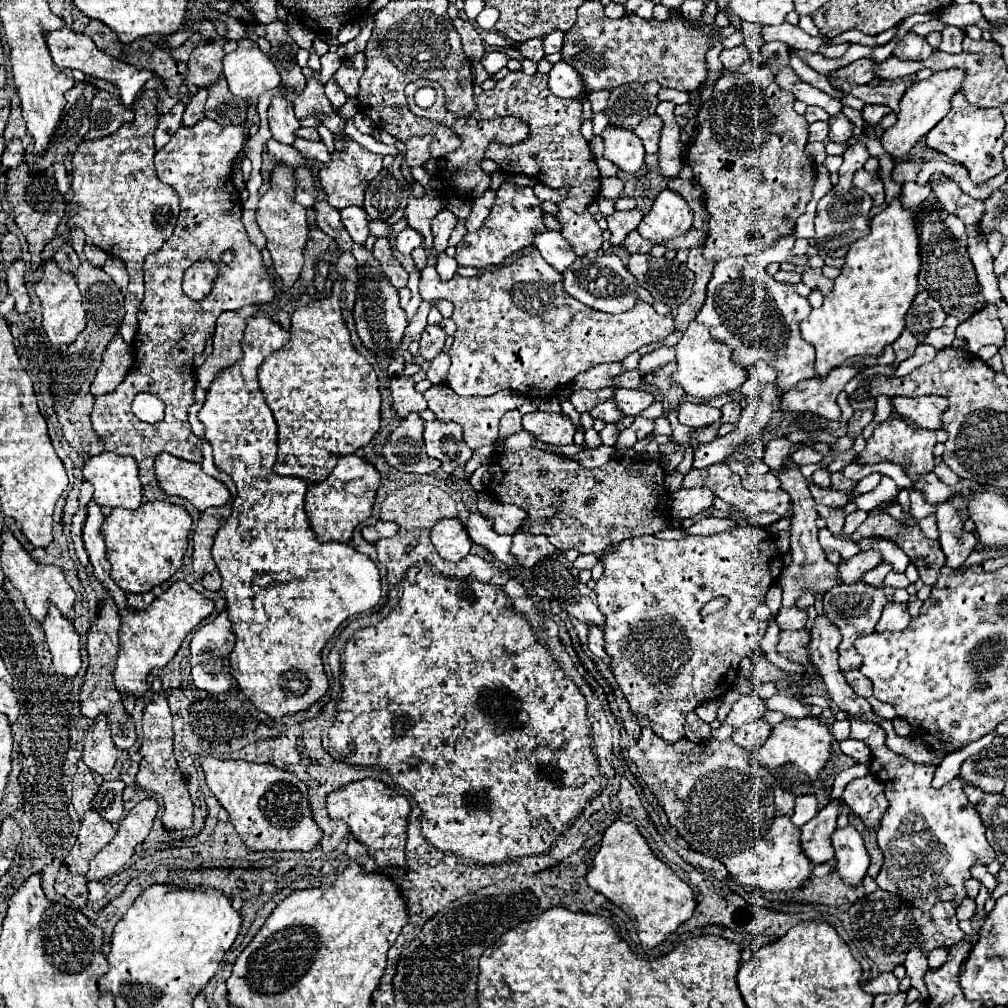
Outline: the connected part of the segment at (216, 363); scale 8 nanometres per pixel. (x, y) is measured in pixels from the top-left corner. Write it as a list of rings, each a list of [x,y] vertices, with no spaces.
[[[258,305],[242,307],[238,311],[228,311],[222,313],[216,321],[216,333],[214,333],[214,351],[212,355],[204,361],[204,365],[196,371],[198,373],[198,383],[202,389],[208,389],[214,377],[228,365],[234,365],[238,357],[242,357],[240,341],[242,333],[246,327],[246,319],[258,313]]]

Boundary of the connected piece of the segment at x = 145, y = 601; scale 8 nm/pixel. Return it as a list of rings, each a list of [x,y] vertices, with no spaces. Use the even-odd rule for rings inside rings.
[[[128,593],[126,599],[128,599],[130,607],[134,607],[134,609],[146,609],[154,601],[154,593],[144,593],[144,595],[132,595],[132,593]]]

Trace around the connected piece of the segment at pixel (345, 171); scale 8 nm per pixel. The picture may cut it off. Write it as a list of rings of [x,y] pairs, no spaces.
[[[344,137],[344,147],[340,151],[330,153],[330,163],[326,163],[320,171],[318,171],[318,179],[328,195],[328,203],[336,209],[342,207],[362,207],[362,199],[364,199],[364,191],[366,185],[372,183],[372,179],[378,175],[378,171],[382,169],[382,155],[374,155],[370,153],[366,147],[354,143],[352,139]]]

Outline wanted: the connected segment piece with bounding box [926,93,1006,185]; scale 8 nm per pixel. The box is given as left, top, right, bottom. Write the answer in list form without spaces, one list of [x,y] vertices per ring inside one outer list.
[[[962,93],[954,95],[950,113],[926,135],[926,143],[930,149],[946,153],[952,161],[966,167],[974,185],[982,185],[994,175],[1004,171],[1002,149],[1006,147],[1002,139],[1004,131],[1004,117],[1000,109],[980,109],[970,105]]]

